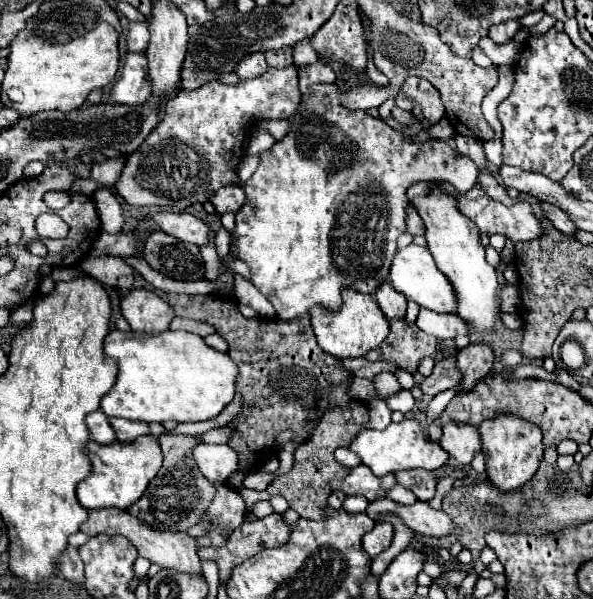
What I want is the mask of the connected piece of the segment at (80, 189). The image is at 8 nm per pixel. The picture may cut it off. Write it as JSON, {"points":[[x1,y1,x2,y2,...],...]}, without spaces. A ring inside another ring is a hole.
{"points":[[77,177,75,179,75,185,71,187,73,193,83,193,87,197,91,197,95,193,95,189,97,189,97,185,91,179,81,179,81,177]]}

